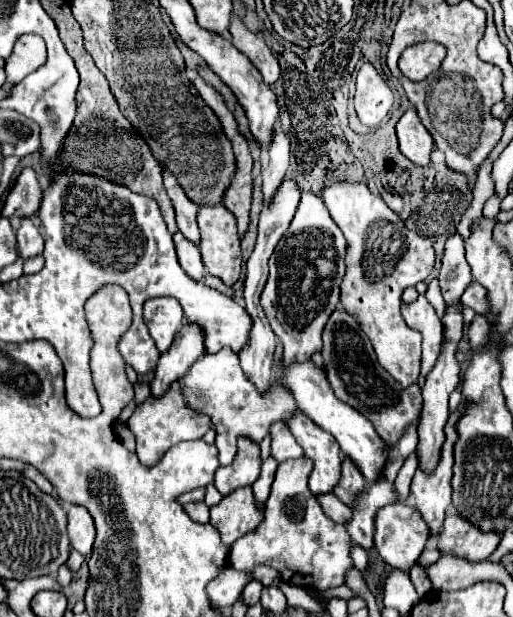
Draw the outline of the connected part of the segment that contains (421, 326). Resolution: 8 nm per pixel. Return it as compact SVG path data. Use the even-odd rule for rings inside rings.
M419 296L411 304L401 304L401 312L403 312L403 320L407 322L407 326L411 326L423 334L421 374L427 376L427 372L433 368L437 354L439 354L443 324L441 324L435 308L429 304L429 300L425 296Z

